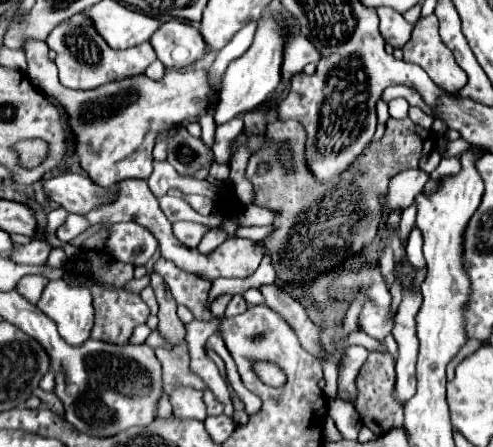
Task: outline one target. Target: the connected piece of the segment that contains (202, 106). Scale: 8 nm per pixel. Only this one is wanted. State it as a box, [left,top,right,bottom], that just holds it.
[23,38,219,188]

